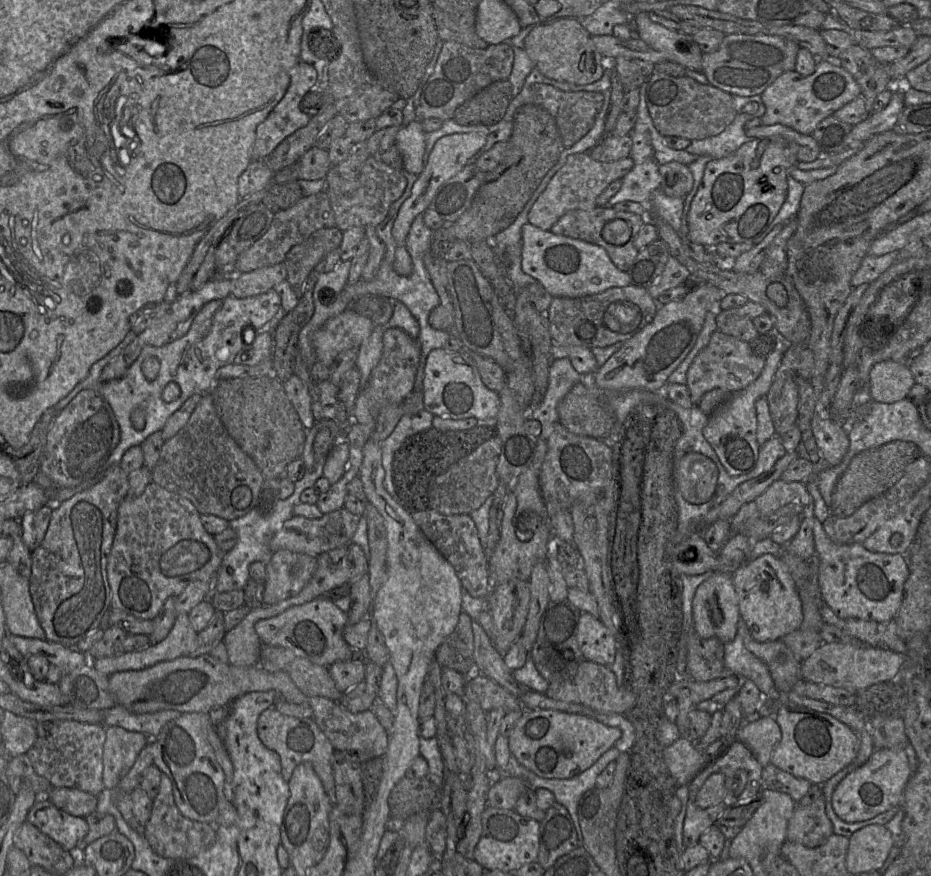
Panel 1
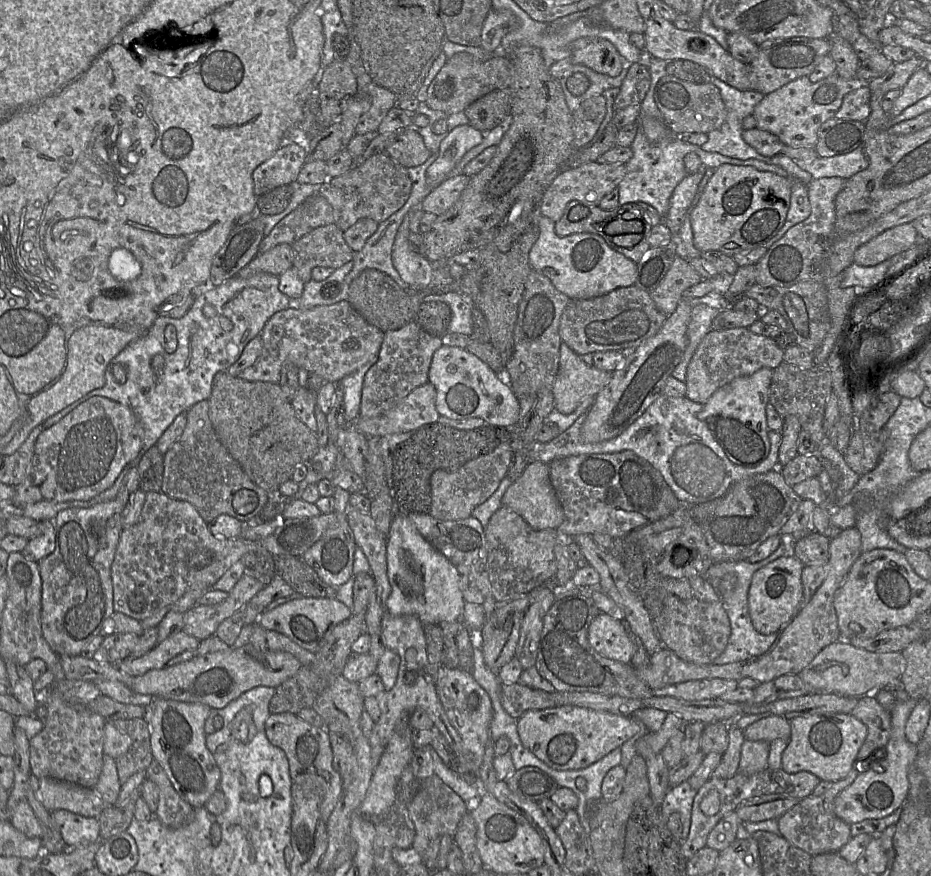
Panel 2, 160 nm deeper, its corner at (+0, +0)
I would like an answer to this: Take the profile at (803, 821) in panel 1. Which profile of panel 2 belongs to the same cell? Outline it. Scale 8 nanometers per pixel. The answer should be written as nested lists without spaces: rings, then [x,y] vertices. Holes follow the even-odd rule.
[[[855,763],[849,774],[842,780],[833,782],[830,789],[819,797],[808,796],[801,799],[795,806],[780,816],[778,821],[779,834],[793,846],[811,856],[838,852],[851,838],[850,825],[838,818],[833,805],[837,795],[847,788],[859,775]]]

